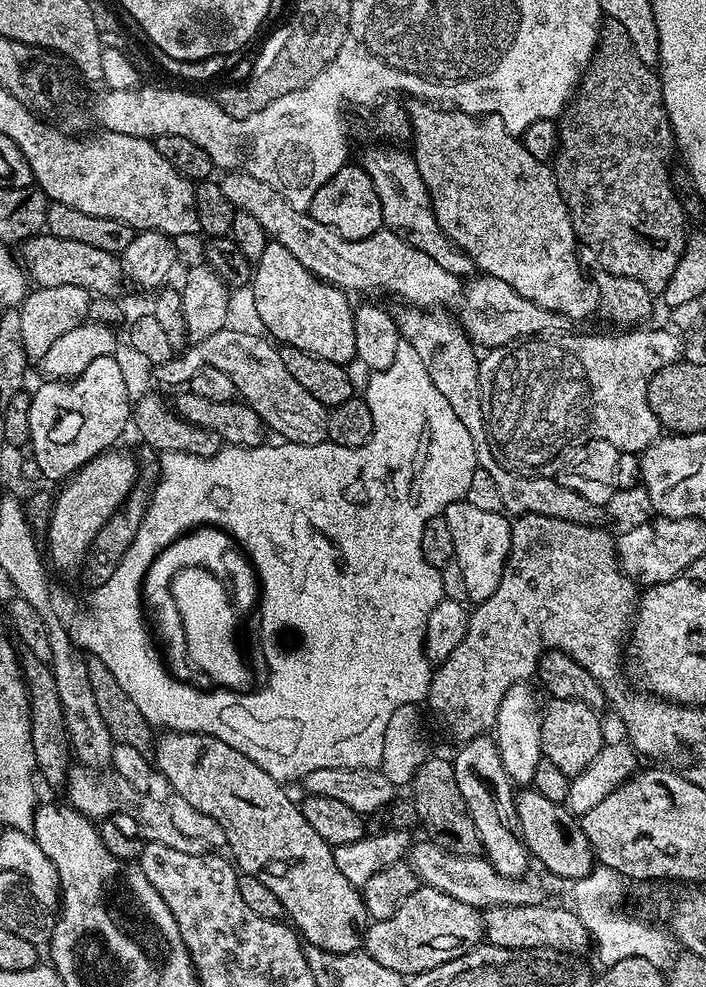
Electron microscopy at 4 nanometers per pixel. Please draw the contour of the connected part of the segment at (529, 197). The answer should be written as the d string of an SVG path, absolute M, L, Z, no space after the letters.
M427 102L409 103L407 109L408 120L412 123L410 152L416 158L418 174L422 174L422 182L426 182L426 190L430 194L430 202L432 203L434 214L438 218L440 231L446 234L446 238L450 243L457 244L472 259L473 265L483 275L493 276L502 282L506 282L506 286L518 290L518 294L522 294L522 298L530 298L530 302L538 302L538 306L546 306L546 310L557 312L560 316L565 316L569 322L584 320L591 312L595 313L600 307L598 290L591 279L584 280L584 272L580 269L580 260L576 257L576 248L578 249L576 231L572 225L572 219L568 213L566 202L556 185L556 177L553 169L545 161L534 158L534 155L526 150L526 146L523 145L520 138L517 138L513 133L507 132L504 124L497 116L485 116L481 118L471 116L465 112L459 112L457 108L433 106Z

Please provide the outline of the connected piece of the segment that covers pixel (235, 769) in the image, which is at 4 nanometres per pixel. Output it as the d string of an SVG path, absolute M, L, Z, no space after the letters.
M165 731L161 736L164 737L161 740L159 737L154 744L157 772L166 778L168 788L175 795L186 798L186 802L190 802L194 810L210 814L210 818L214 818L214 822L222 826L228 843L227 851L235 867L243 875L258 878L258 882L278 894L278 902L282 902L284 907L284 916L309 945L338 954L357 951L363 945L364 934L370 923L361 889L346 882L342 870L338 870L334 862L332 845L314 834L310 822L306 822L306 818L300 813L299 803L295 799L292 801L284 793L285 785L270 778L270 774L266 774L266 770L262 770L258 762L250 762L246 754L238 754L234 746L226 746L226 742L213 736L170 731Z

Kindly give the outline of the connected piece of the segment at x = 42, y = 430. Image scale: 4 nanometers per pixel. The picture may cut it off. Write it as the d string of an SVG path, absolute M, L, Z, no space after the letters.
M115 355L94 358L73 380L49 379L44 382L48 384L32 392L28 444L32 448L31 459L36 461L45 481L67 481L83 464L109 451L124 427L129 427L134 404L128 401L128 380L116 359Z

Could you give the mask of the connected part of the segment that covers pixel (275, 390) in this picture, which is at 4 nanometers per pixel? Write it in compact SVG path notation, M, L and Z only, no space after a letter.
M225 326L218 330L218 334L210 334L210 338L202 338L202 342L197 344L189 343L165 364L155 365L151 369L153 378L164 384L184 386L203 367L222 370L233 382L235 395L253 408L260 415L261 421L280 435L277 437L281 441L305 446L323 445L320 443L328 440L329 409L322 402L318 402L318 398L313 398L290 375L290 370L286 370L280 357L280 348L271 339L232 327Z

